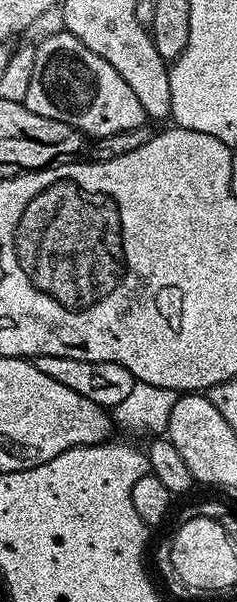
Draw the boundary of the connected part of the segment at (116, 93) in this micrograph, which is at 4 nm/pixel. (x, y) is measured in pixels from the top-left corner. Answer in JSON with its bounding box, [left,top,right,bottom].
[26,29,147,137]

